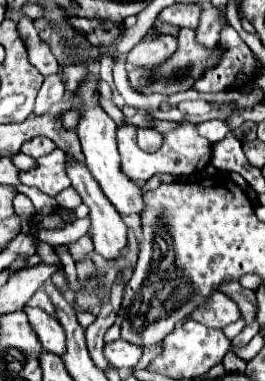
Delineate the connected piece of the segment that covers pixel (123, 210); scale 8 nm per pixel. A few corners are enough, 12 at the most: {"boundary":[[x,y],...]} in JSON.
{"boundary":[[99,77],[79,83],[85,165],[125,217],[143,211],[143,191],[119,173],[113,119],[99,105]]}

